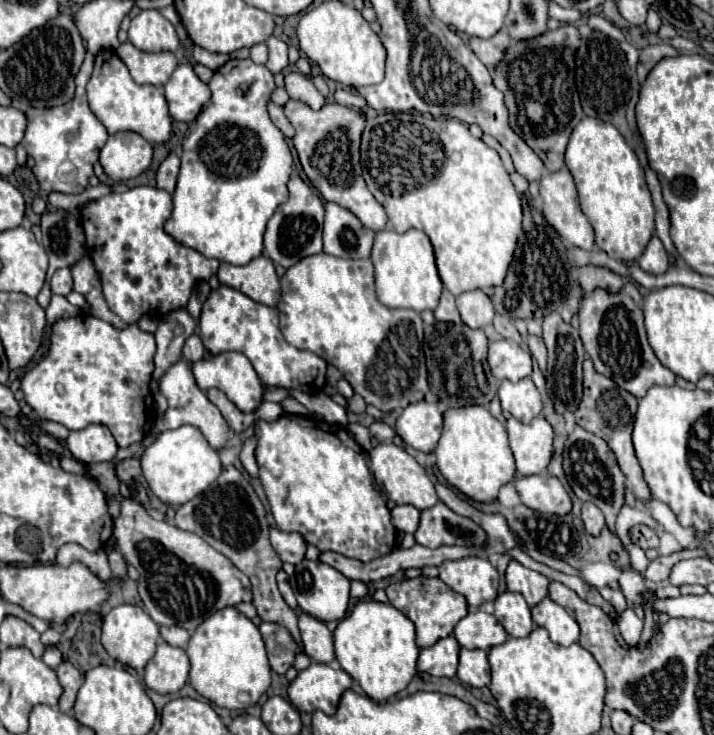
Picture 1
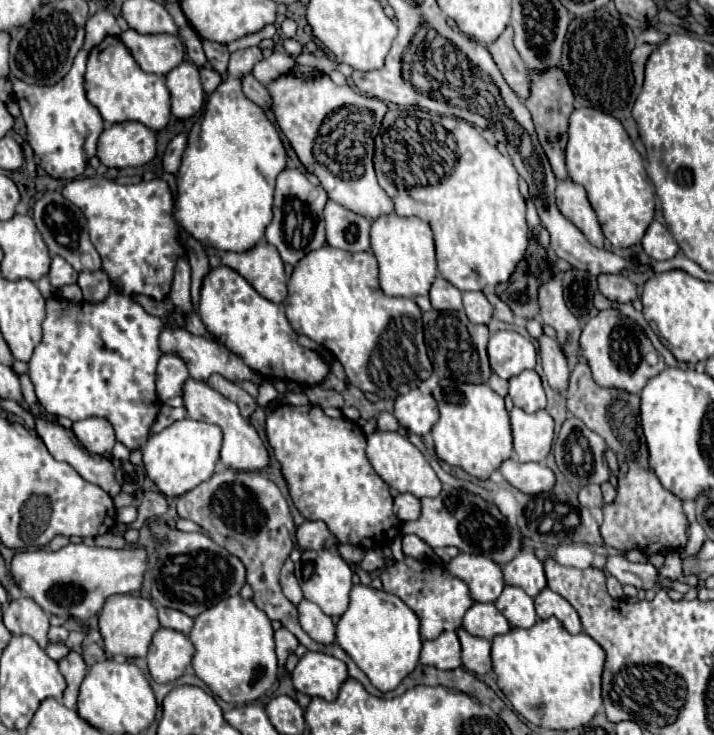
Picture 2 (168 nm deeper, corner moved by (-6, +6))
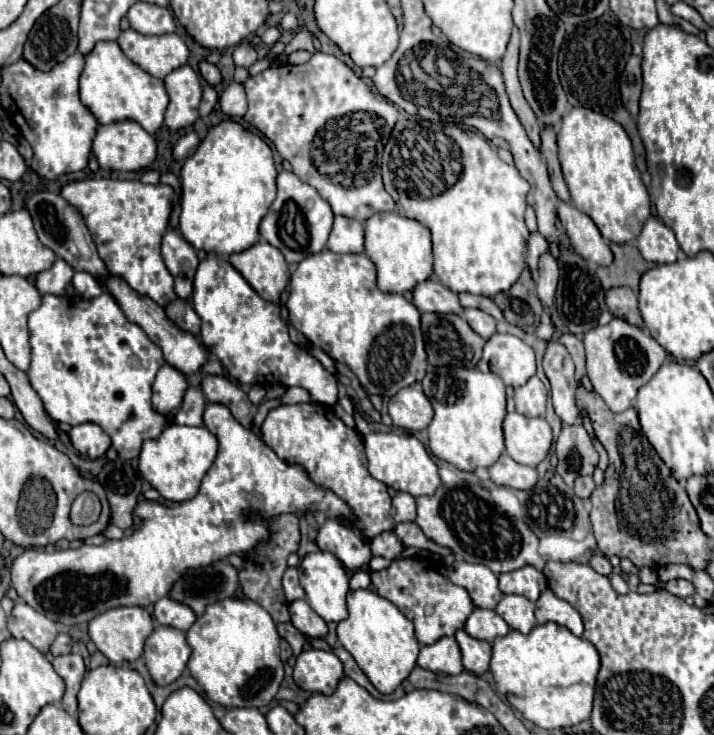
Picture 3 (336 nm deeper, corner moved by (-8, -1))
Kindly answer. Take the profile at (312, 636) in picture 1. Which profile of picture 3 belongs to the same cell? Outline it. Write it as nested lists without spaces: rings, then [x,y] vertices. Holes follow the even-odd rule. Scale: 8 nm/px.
[[[299,599],[289,605],[291,611],[291,623],[305,635],[313,639],[327,637],[327,623],[309,607],[305,599]]]

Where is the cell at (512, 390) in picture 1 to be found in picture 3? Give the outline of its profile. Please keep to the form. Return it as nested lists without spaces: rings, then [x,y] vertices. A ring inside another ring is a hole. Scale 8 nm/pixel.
[[[537,375],[531,377],[525,385],[515,389],[517,413],[521,413],[525,417],[545,415],[545,403],[547,403],[547,389]]]

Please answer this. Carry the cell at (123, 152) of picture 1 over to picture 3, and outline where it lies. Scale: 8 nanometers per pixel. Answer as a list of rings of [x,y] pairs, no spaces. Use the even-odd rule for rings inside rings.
[[[109,123],[97,129],[93,155],[109,171],[139,171],[155,161],[157,145],[139,123]]]

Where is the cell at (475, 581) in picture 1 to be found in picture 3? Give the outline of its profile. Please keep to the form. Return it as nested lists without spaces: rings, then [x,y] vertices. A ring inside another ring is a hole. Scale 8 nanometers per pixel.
[[[459,559],[449,567],[449,579],[455,585],[467,589],[473,603],[481,609],[495,609],[497,603],[503,599],[503,593],[497,585],[497,575],[485,565]]]

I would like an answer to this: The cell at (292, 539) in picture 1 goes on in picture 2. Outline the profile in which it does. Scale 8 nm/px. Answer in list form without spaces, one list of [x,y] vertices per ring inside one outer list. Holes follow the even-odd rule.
[[[321,520],[315,522],[303,522],[297,528],[297,542],[303,548],[311,548],[311,550],[335,550],[339,546],[339,540],[329,532],[327,524]]]

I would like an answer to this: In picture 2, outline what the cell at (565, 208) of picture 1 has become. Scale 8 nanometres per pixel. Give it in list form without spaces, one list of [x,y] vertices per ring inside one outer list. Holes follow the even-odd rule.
[[[567,178],[557,182],[555,196],[557,196],[559,212],[565,218],[569,218],[595,248],[603,248],[603,232],[599,228],[597,216],[587,200],[585,190],[577,186],[571,178]]]

